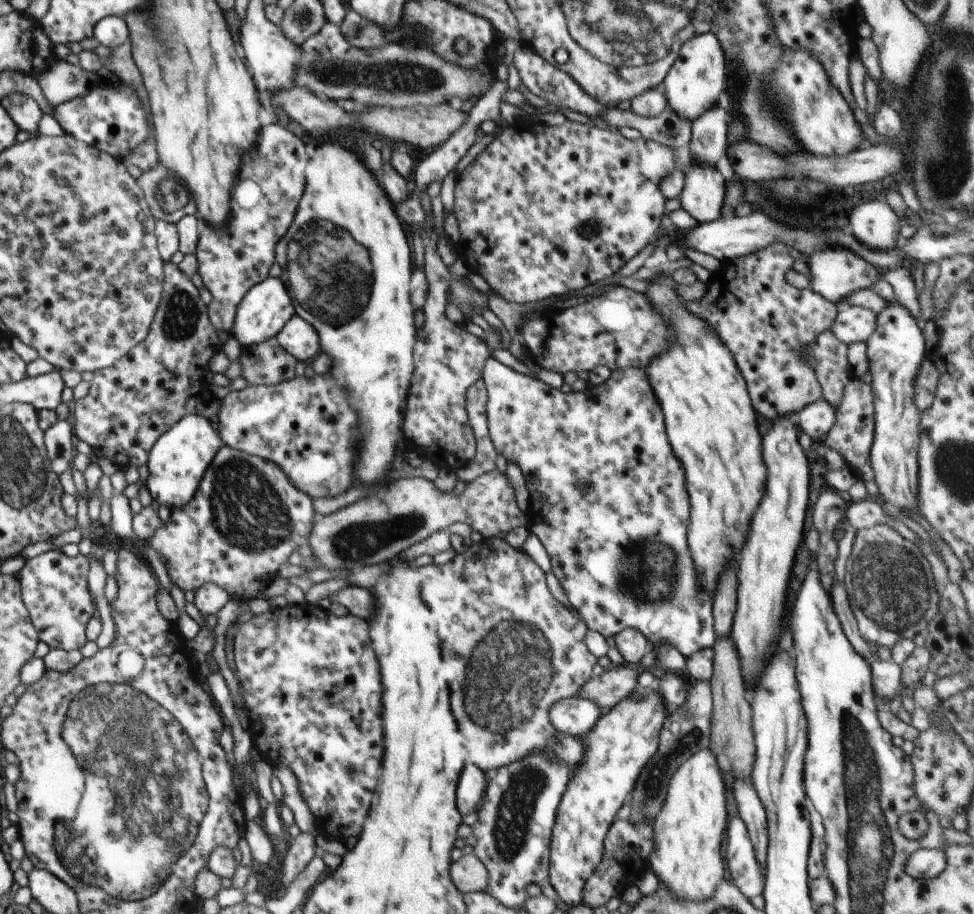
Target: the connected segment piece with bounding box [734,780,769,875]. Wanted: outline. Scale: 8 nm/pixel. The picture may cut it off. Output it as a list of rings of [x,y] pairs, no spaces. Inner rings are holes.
[[[738,780],[734,788],[736,788],[734,794],[736,794],[740,818],[744,820],[745,828],[748,829],[756,860],[759,862],[764,875],[767,865],[767,848],[769,845],[764,805],[750,784]]]

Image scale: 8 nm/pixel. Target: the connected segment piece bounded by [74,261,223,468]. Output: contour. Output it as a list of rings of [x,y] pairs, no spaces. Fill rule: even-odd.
[[[164,262],[163,274],[160,305],[142,345],[113,366],[94,372],[88,394],[75,400],[74,434],[117,467],[146,465],[154,444],[180,418],[198,414],[215,422],[221,406],[219,400],[204,404],[200,396],[208,387],[204,375],[210,360],[223,346],[210,324],[207,305],[178,265]]]

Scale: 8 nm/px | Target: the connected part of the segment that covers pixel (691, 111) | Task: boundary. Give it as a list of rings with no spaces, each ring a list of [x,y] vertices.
[[[712,31],[691,38],[681,46],[678,52],[679,58],[672,64],[671,69],[662,82],[661,88],[667,98],[668,108],[670,108],[670,110],[689,121],[695,121],[699,116],[706,113],[707,110],[716,107],[720,94],[727,90],[728,72],[727,60],[725,59],[726,55],[719,38]]]

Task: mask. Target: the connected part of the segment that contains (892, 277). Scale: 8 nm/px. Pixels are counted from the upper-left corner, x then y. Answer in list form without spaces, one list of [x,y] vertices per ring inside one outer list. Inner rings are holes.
[[[900,264],[896,269],[882,275],[882,278],[886,279],[893,286],[899,298],[903,302],[906,302],[903,304],[903,307],[912,318],[917,320],[919,326],[922,328],[925,322],[920,319],[920,304],[917,299],[916,284],[910,270],[902,267]]]

